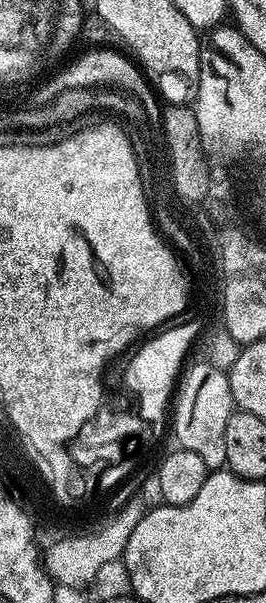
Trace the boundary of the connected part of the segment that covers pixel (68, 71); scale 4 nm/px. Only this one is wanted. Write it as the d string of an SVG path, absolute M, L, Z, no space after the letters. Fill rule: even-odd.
M89 49L69 62L63 69L43 82L37 88L30 104L34 108L50 105L58 94L68 88L102 88L110 87L130 93L136 100L139 100L145 107L148 117L152 123L158 122L161 117L161 105L156 92L150 87L143 71L136 65L134 60L128 59L113 49Z

